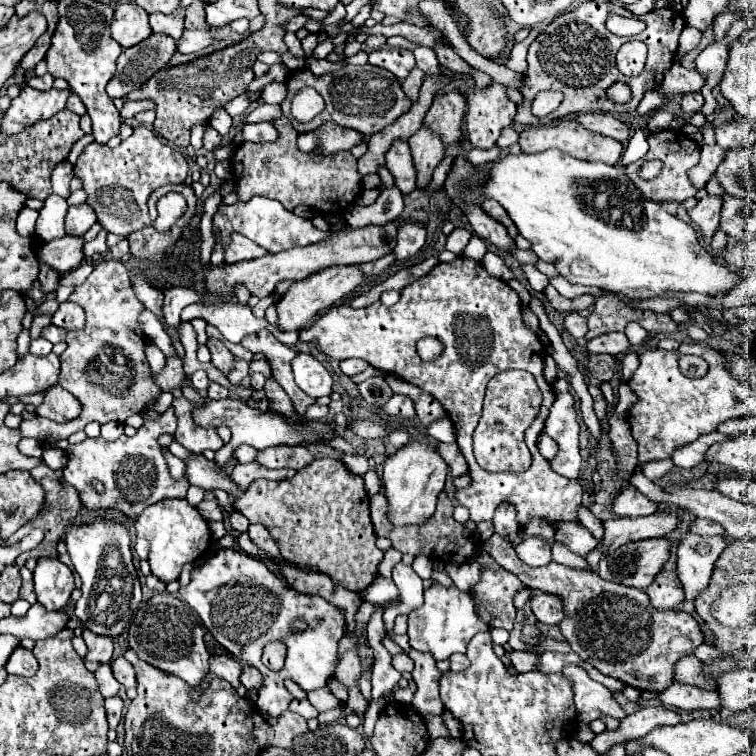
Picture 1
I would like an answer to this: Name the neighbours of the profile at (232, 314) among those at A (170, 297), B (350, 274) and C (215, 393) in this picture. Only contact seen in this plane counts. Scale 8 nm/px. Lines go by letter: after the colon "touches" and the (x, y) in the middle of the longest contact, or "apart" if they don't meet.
A: touches (186, 306)
B: touches (286, 331)
C: apart

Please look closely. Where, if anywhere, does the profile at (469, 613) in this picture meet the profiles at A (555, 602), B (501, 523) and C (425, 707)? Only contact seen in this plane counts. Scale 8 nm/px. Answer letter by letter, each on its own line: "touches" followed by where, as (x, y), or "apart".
A: apart
B: apart
C: touches (425, 652)

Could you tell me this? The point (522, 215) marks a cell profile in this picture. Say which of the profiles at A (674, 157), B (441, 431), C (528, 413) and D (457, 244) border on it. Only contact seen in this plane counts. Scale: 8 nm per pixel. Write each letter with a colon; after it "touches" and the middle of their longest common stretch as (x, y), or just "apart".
A: touches (637, 187)
B: apart
C: apart
D: apart

